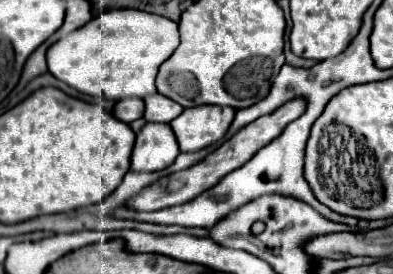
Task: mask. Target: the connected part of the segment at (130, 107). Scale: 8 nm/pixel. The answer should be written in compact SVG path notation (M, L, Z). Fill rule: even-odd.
M123 98L123 100L119 100L119 102L115 104L113 114L115 114L121 122L127 122L127 124L129 124L129 122L141 118L141 116L143 116L143 110L145 110L145 106L143 106L143 100L141 100L141 98Z

